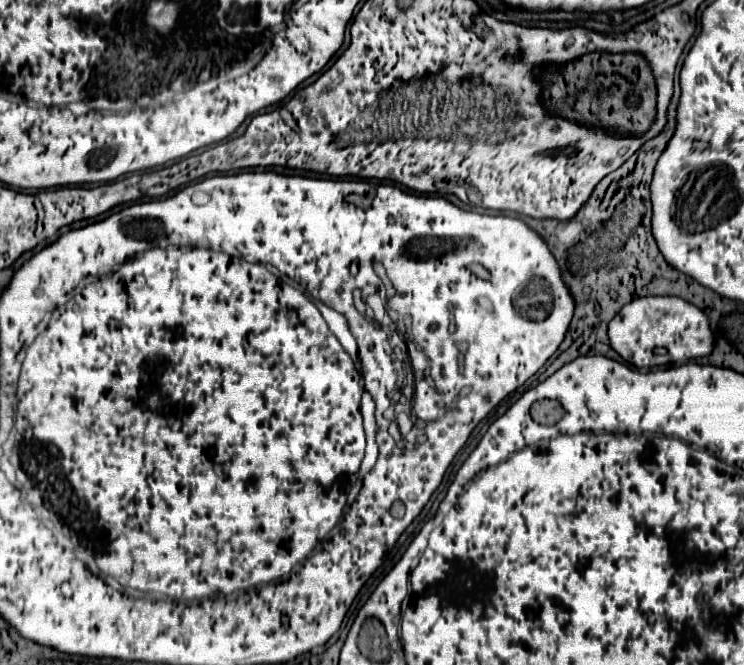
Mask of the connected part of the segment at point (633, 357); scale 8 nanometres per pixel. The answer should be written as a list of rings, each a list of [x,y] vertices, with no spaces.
[[[645,296],[625,304],[621,312],[609,322],[609,340],[611,348],[637,368],[701,358],[713,348],[713,334],[705,314],[697,306],[673,296]]]

